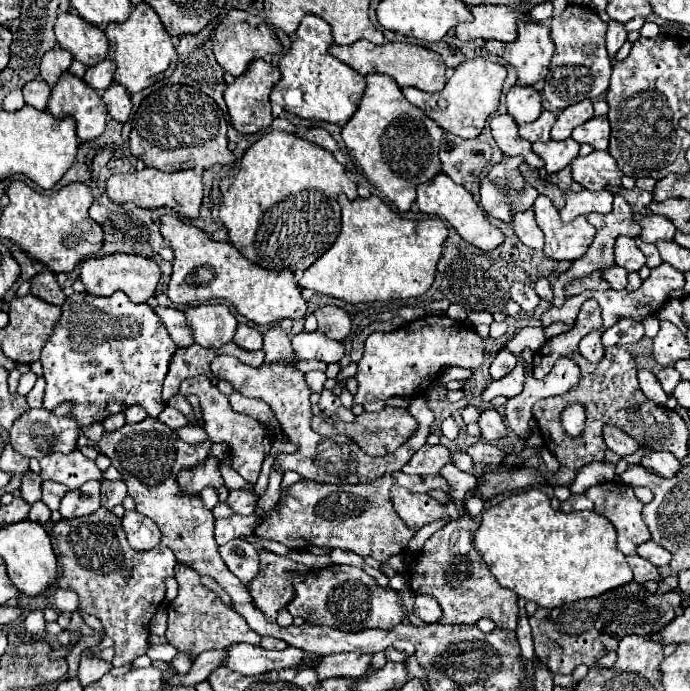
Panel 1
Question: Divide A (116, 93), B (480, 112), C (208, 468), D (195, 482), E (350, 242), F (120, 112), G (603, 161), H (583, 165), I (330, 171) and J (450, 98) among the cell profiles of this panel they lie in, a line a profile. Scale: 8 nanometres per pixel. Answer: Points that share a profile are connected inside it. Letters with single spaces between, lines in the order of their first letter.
A F
B J
C D
E
G H
I

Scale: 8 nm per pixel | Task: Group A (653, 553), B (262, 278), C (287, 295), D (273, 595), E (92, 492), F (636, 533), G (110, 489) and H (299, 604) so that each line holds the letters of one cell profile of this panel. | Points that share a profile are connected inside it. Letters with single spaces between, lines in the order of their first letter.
A
B C
D
E
F
G
H

